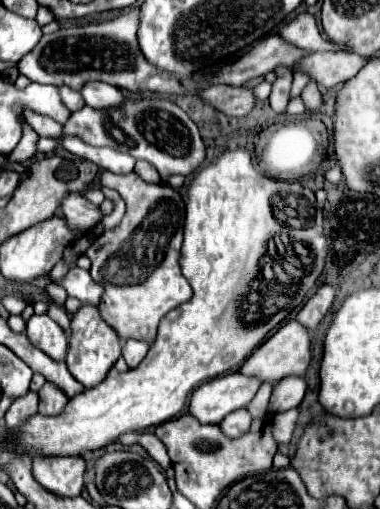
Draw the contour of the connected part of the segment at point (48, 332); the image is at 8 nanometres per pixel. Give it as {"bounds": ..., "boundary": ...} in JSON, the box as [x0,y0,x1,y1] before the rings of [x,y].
{"bounds":[27,314,67,350],"boundary":[[[47,314],[31,316],[27,322],[27,338],[39,350],[67,350],[67,336],[61,326]]]}

